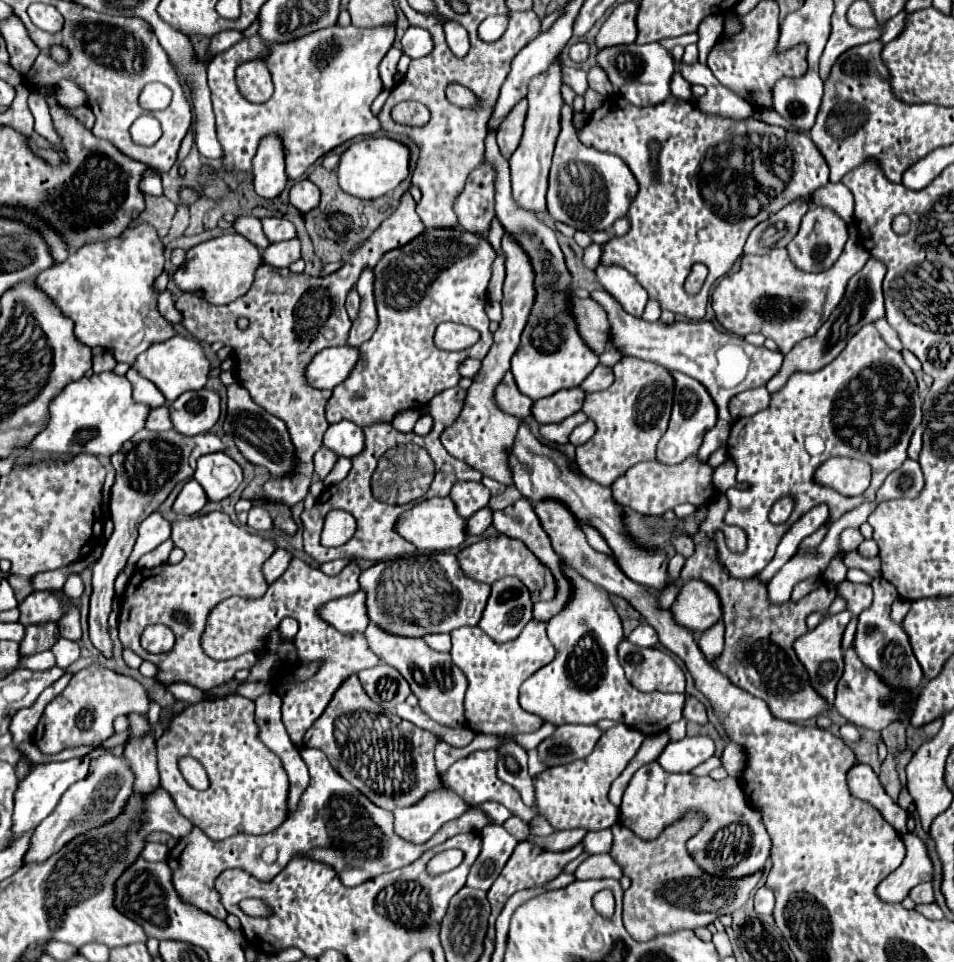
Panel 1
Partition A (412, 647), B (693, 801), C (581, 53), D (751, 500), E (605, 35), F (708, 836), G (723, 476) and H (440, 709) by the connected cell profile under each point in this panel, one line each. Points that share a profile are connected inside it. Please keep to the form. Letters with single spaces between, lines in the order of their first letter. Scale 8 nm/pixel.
A H
B F
C
D
E
G

